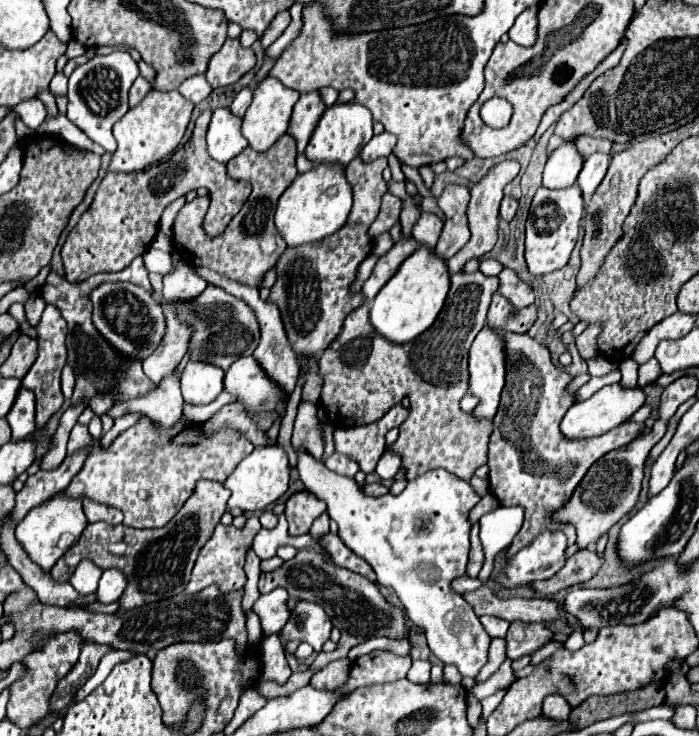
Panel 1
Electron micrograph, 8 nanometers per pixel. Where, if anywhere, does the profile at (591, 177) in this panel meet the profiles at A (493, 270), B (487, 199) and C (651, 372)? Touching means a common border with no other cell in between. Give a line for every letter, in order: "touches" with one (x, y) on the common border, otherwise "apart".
A: apart
B: apart
C: apart

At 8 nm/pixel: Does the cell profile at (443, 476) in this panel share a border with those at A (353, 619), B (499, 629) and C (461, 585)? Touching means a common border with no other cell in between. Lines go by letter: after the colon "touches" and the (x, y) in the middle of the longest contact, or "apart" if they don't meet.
A: touches (404, 610)
B: touches (484, 629)
C: touches (452, 581)

